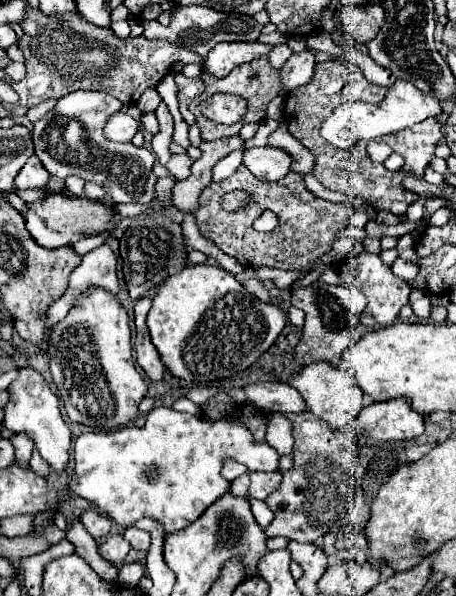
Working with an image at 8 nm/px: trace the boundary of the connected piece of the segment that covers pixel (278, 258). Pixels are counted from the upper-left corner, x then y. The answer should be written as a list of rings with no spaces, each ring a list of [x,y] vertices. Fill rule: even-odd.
[[[240,165],[232,177],[220,183],[210,183],[208,187],[202,189],[198,197],[196,223],[200,233],[208,241],[216,243],[226,255],[236,257],[246,267],[268,265],[284,271],[310,273],[314,261],[332,249],[332,243],[346,227],[350,215],[352,207],[348,203],[332,203],[316,197],[306,189],[302,175],[294,171],[290,171],[282,181],[270,183],[270,181],[258,181],[244,165]],[[236,189],[250,193],[254,203],[238,211],[226,211],[222,207],[222,197]],[[266,209],[278,215],[280,225],[270,233],[258,233],[254,231],[252,221]]]

